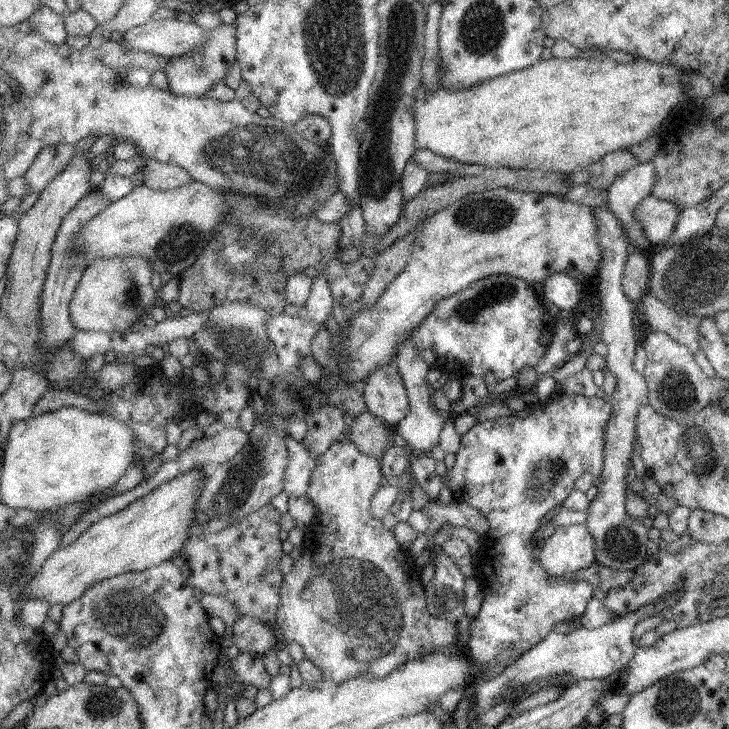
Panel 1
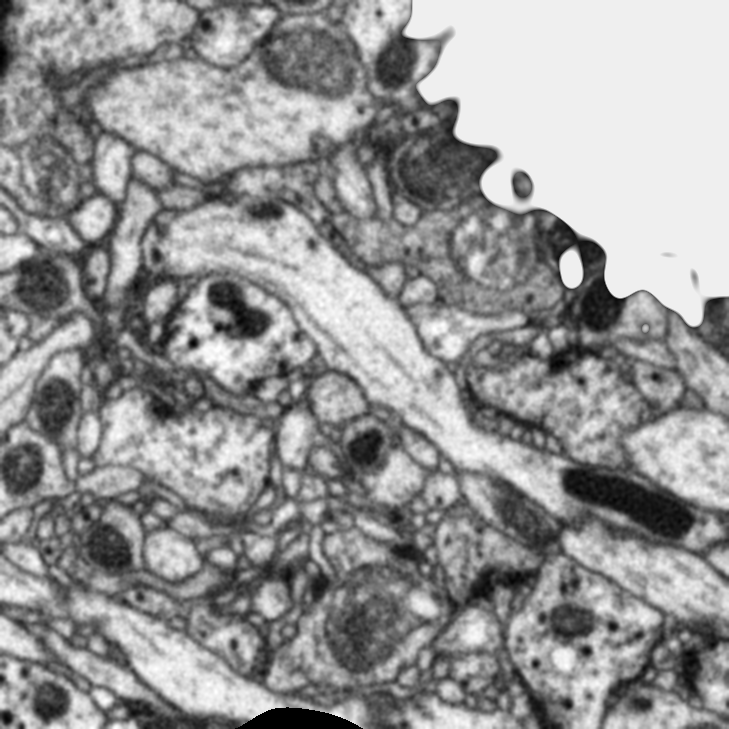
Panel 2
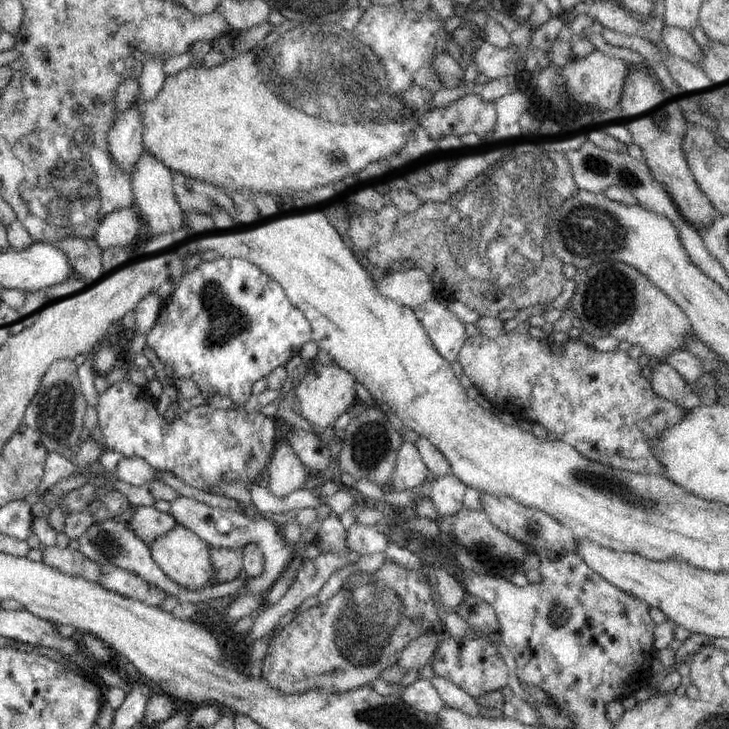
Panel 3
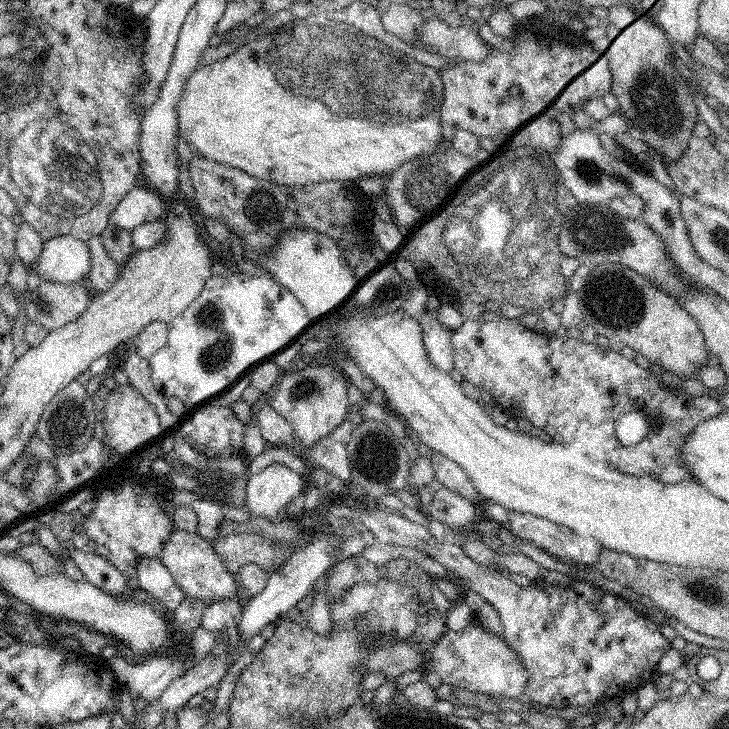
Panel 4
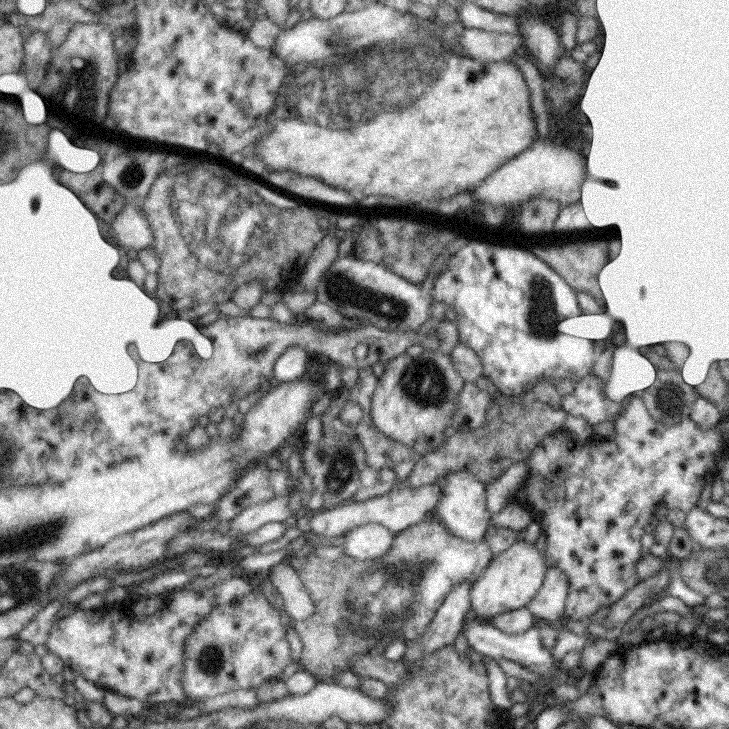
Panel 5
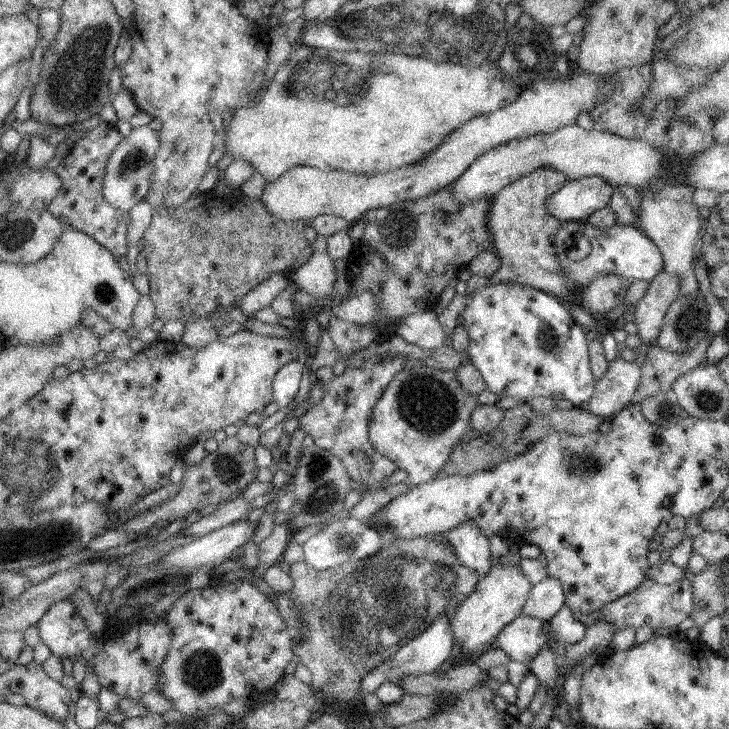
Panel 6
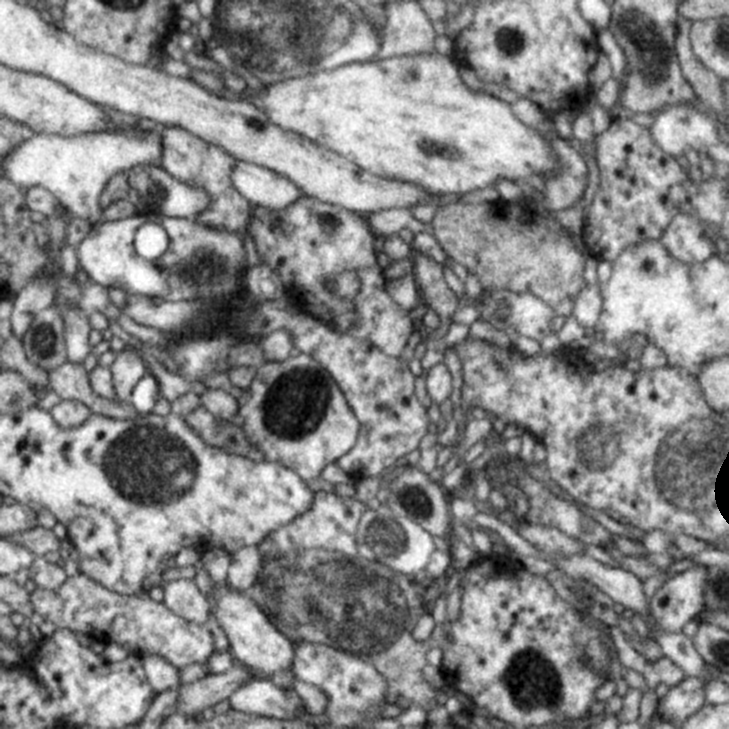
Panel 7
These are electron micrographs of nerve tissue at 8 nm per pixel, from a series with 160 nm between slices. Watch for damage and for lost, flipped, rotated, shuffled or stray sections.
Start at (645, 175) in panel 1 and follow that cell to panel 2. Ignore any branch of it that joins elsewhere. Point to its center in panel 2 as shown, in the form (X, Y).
(111, 164)

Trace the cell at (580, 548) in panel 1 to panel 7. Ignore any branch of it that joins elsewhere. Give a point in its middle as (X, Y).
(251, 637)

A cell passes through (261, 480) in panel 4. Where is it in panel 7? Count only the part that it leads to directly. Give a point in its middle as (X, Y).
(246, 563)

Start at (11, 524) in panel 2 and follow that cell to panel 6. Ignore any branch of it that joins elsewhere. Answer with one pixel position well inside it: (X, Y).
(712, 547)

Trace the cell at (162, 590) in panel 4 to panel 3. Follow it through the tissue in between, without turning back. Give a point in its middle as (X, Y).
(111, 542)

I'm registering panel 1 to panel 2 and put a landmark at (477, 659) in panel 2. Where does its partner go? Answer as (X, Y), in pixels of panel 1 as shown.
(251, 659)

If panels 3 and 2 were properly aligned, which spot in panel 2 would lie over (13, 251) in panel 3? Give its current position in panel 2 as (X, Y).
(9, 240)

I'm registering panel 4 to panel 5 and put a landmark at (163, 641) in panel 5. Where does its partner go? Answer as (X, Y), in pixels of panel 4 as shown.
(564, 642)

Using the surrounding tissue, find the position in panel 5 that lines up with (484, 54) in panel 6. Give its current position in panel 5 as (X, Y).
(482, 66)

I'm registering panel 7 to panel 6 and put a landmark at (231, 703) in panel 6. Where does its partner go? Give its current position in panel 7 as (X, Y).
(497, 703)

